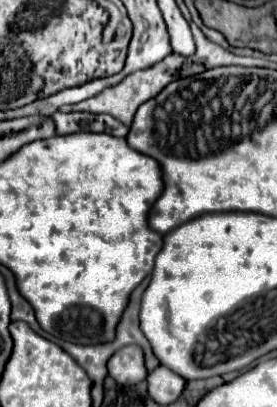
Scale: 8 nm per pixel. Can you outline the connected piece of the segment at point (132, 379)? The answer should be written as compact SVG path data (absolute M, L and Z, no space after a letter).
M127 345L119 349L115 355L111 355L107 369L109 377L113 377L119 385L135 385L147 377L143 351L137 345Z

